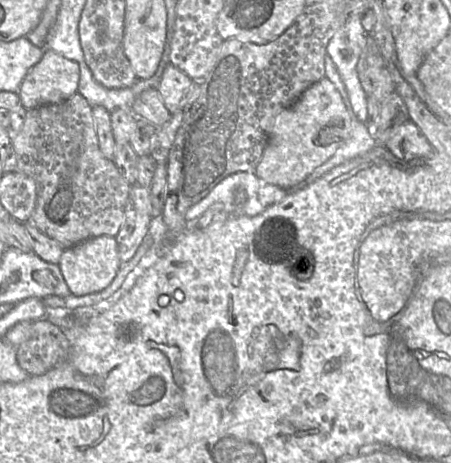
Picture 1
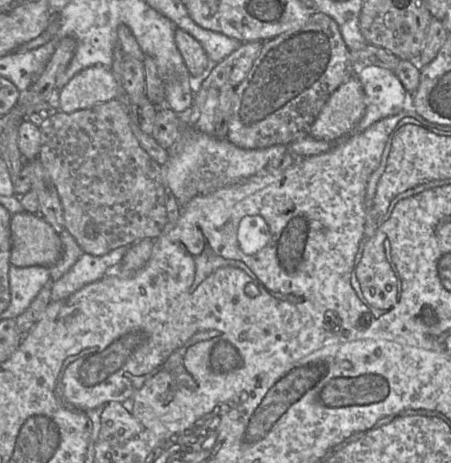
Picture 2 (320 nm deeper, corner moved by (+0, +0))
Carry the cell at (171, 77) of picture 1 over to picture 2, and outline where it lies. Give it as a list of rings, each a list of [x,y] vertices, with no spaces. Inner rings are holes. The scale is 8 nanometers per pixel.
[[[180,28],[175,30],[175,41],[191,77],[203,78],[209,66],[209,58],[199,41]]]

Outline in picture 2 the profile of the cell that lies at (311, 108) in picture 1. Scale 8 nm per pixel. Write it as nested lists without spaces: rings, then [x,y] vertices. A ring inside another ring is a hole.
[[[353,76],[330,96],[312,124],[309,135],[317,140],[338,140],[353,130],[365,110],[362,84]]]

